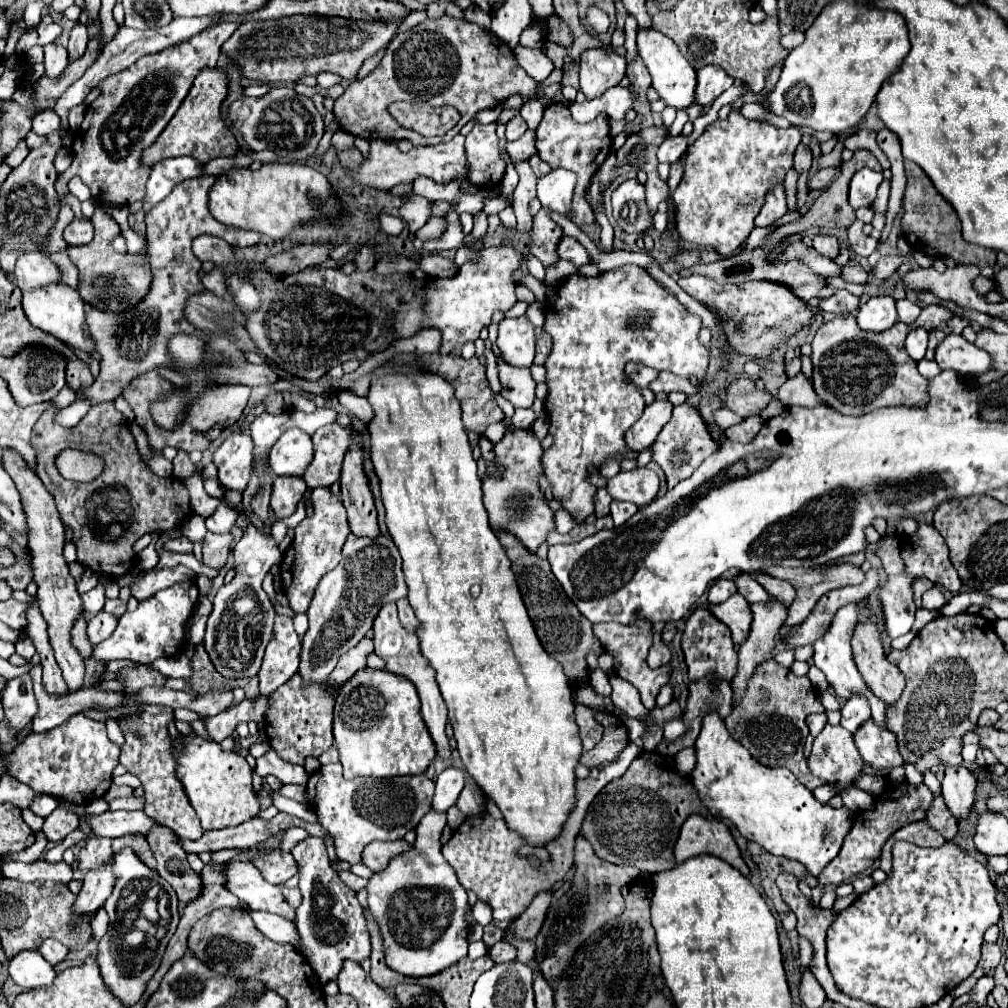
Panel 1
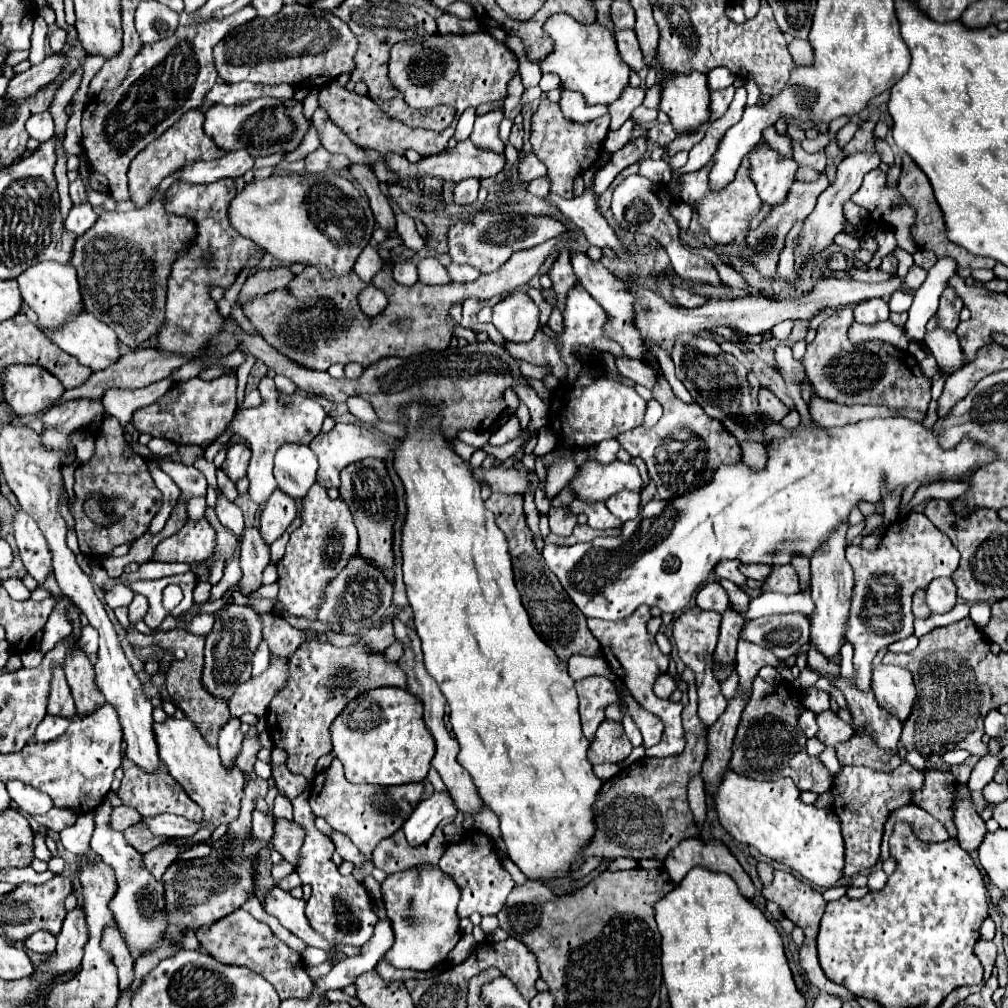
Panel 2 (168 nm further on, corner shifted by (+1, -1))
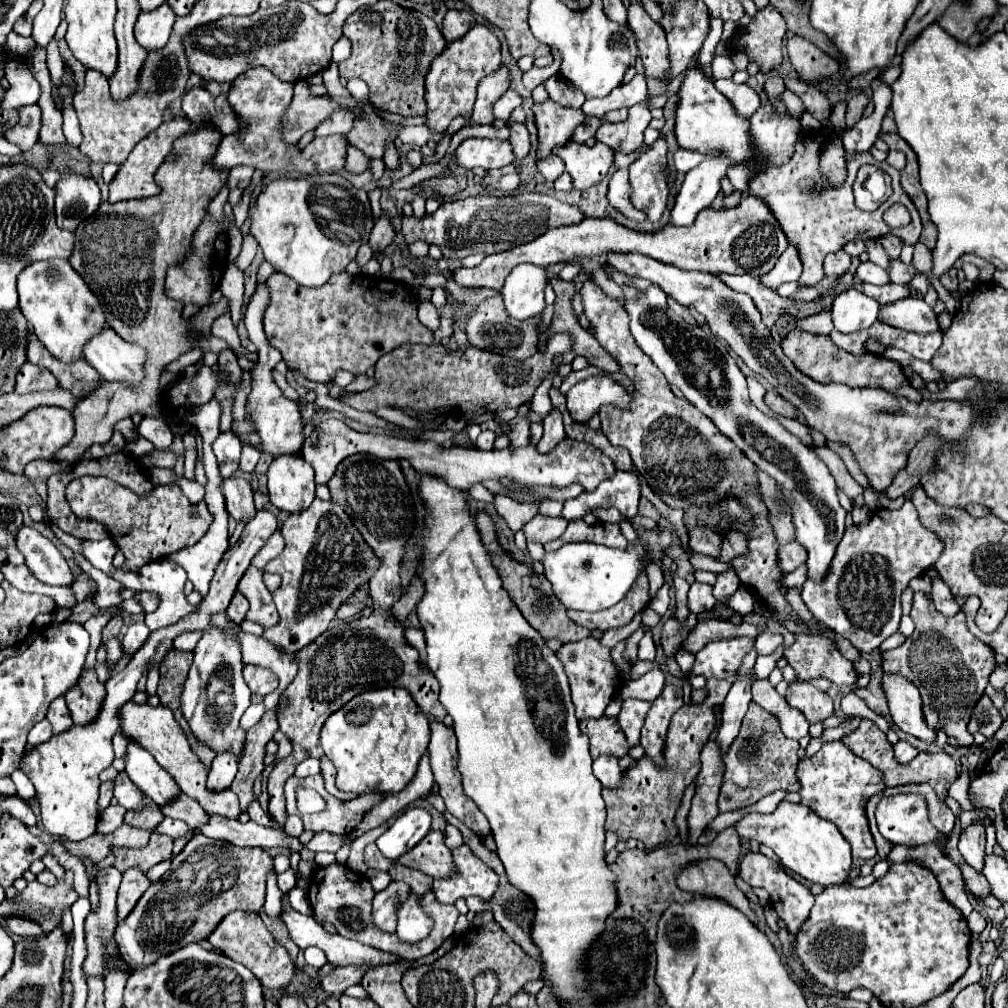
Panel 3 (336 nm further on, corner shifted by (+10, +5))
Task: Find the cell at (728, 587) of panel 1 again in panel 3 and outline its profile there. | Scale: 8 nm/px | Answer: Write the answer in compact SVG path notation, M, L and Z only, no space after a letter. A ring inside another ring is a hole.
M694 582L688 592L688 610L694 614L700 614L700 612L712 610L714 606L716 606L716 600L712 596L712 586Z

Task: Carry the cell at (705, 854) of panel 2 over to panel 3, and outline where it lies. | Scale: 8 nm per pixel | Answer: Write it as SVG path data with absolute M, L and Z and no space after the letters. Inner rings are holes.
M696 862L696 866L690 866L688 870L680 872L680 878L676 878L676 882L682 890L690 894L700 894L728 902L730 906L746 914L752 924L758 924L758 916L750 910L750 902L746 900L744 892L738 890L738 886L734 884L734 876L722 862Z

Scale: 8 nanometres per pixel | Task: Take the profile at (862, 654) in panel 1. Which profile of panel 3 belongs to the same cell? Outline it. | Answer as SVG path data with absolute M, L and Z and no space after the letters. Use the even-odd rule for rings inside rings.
M884 674L882 676L882 688L888 698L892 720L898 728L904 732L920 738L922 742L934 742L936 732L924 722L922 714L922 698L916 686L912 686L908 680L900 678L898 674Z

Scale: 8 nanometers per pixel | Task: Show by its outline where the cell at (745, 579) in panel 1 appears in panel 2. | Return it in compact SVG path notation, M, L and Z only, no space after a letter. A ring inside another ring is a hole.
M723 560L721 564L717 564L715 574L717 574L719 578L727 578L727 580L735 582L739 588L745 588L745 586L747 586L747 578L739 572L737 560Z

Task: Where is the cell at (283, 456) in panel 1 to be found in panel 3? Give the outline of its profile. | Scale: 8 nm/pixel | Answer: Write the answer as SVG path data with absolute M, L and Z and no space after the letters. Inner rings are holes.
M292 454L278 456L268 470L270 502L288 514L306 510L314 500L314 470Z

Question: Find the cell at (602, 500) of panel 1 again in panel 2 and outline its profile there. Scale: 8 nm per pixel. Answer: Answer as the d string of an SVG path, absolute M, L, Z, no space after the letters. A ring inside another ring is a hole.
M581 498L573 500L569 504L569 510L575 512L575 514L587 514L589 522L593 528L599 528L599 530L605 530L605 528L613 528L613 526L621 526L623 522L617 520L605 506L605 502L585 502Z

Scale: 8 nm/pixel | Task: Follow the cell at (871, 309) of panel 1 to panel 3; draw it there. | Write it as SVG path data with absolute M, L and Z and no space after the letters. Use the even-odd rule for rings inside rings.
M850 288L836 296L832 306L832 322L834 328L844 334L864 330L876 322L878 310L880 304L874 298Z

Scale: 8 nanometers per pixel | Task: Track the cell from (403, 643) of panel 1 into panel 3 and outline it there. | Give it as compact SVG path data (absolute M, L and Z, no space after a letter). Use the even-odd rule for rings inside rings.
M436 720L430 724L432 728L432 740L430 740L430 746L428 746L428 752L430 752L430 764L432 764L432 772L434 772L434 780L438 784L438 792L440 796L444 798L446 802L446 810L458 818L460 822L464 822L474 834L478 834L480 838L486 838L492 834L490 830L490 824L488 820L484 818L484 814L478 810L478 806L464 794L462 790L462 774L458 772L458 748L456 748L456 736L450 728L446 728L444 724L438 724Z

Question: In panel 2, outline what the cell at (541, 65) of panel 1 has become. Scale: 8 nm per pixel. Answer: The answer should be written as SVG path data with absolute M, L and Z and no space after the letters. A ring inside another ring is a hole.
M555 14L547 20L545 32L555 40L555 50L539 62L543 74L559 74L561 86L581 92L589 106L611 104L621 96L623 88L629 84L629 66L621 60L615 38L607 28L599 24L581 26L569 14Z

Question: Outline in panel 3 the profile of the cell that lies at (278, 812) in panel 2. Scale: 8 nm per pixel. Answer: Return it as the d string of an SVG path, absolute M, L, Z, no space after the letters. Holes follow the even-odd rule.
M289 815L286 818L286 823L284 826L285 832L292 837L299 837L303 831L303 823L299 816L297 815Z

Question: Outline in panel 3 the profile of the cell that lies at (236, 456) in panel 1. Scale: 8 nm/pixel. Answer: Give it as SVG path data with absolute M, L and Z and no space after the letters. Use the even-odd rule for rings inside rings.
M220 432L220 436L212 444L212 450L214 450L218 462L238 460L240 448L242 448L242 442L238 440L238 436L234 432Z

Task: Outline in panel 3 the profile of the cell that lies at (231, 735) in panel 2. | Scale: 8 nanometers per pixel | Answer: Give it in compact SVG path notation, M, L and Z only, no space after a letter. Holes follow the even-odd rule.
M218 754L208 772L208 782L206 782L208 790L210 792L228 790L236 772L238 772L238 758L232 758L230 754Z

